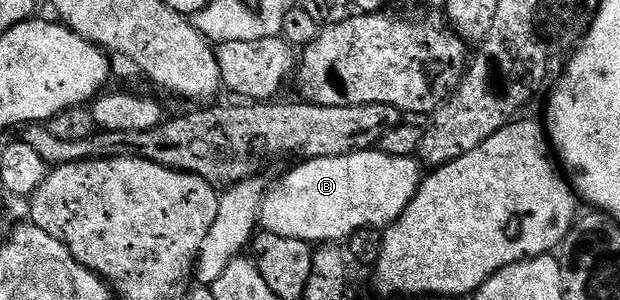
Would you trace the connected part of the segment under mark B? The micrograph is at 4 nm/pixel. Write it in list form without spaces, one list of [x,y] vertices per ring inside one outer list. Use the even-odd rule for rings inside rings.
[[[378,148],[355,150],[353,154],[333,158],[310,158],[299,164],[301,166],[294,167],[269,194],[267,191],[263,195],[258,222],[271,234],[290,236],[313,244],[347,240],[363,226],[391,226],[408,207],[422,181],[422,166],[415,157],[390,156]]]

